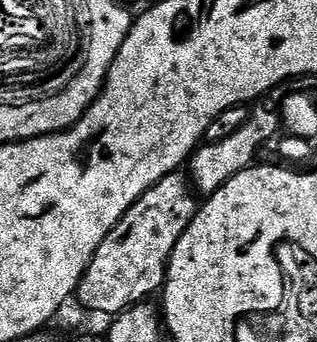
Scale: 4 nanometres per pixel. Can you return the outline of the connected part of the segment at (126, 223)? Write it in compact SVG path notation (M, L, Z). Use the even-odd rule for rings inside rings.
M183 170L172 171L166 177L162 177L162 181L155 183L146 193L142 193L142 197L138 197L138 201L134 201L130 209L126 209L122 221L118 221L118 225L114 225L114 229L106 233L106 241L98 245L86 273L80 278L80 284L76 286L75 296L80 299L86 311L88 313L97 311L100 315L115 317L134 306L135 303L151 300L153 298L151 295L155 291L157 294L163 288L164 279L168 276L168 262L174 253L174 245L178 245L190 221L194 221L197 210L198 192L191 178Z

